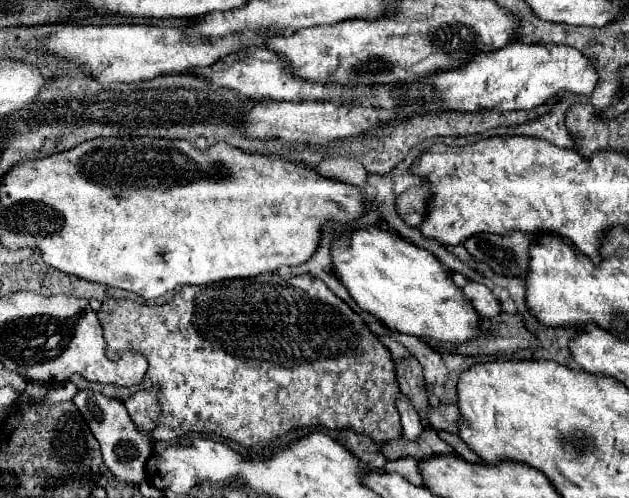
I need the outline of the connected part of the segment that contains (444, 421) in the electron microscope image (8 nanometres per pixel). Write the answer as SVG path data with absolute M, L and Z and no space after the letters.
M439 402L437 408L429 404L427 420L435 430L447 430L447 432L457 434L457 418L459 418L457 414L459 414L459 408L455 404Z

